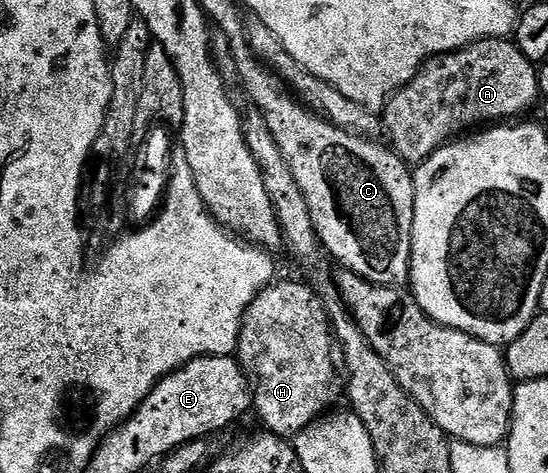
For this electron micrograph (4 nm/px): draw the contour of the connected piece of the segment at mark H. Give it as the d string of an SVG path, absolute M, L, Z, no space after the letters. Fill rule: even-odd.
M284 280L281 284L269 283L250 302L240 327L240 337L236 343L235 355L248 373L254 385L254 412L260 415L265 429L273 436L295 438L306 426L310 426L329 411L336 399L341 399L342 384L336 381L338 364L332 361L334 352L334 333L328 318L324 301L311 287Z

